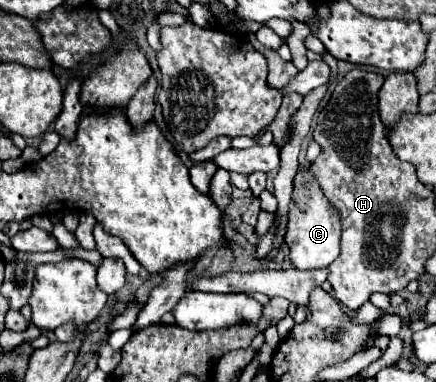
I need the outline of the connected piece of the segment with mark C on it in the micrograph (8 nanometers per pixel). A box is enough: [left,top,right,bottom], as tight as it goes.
[286,167,340,269]

